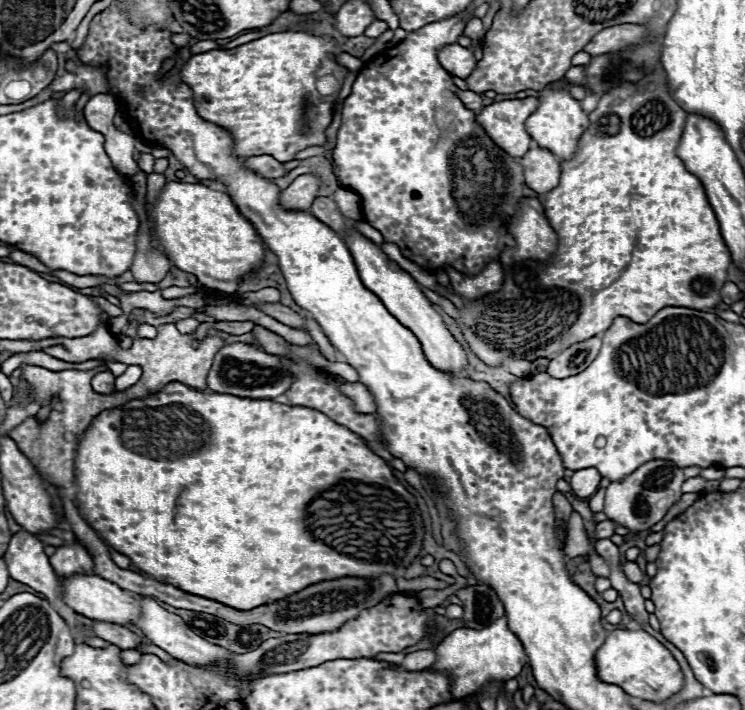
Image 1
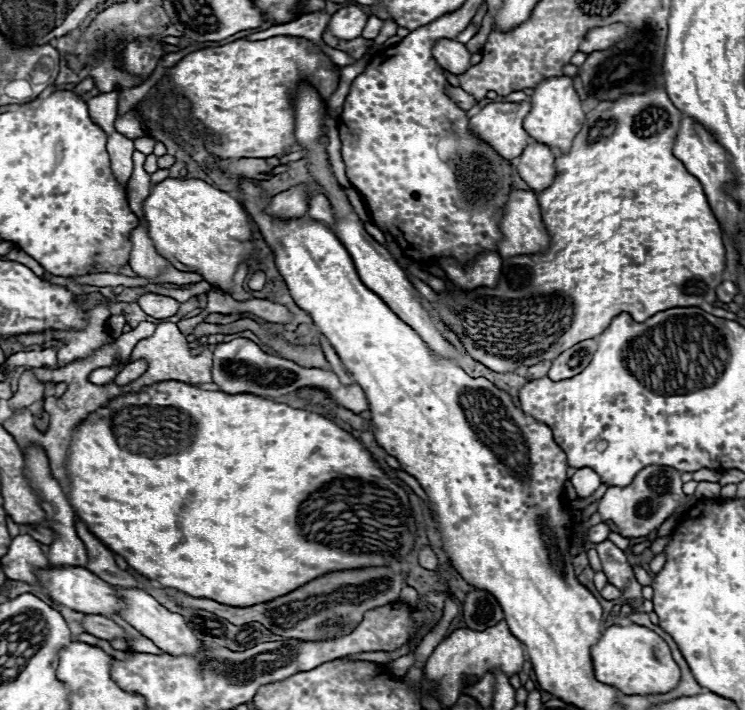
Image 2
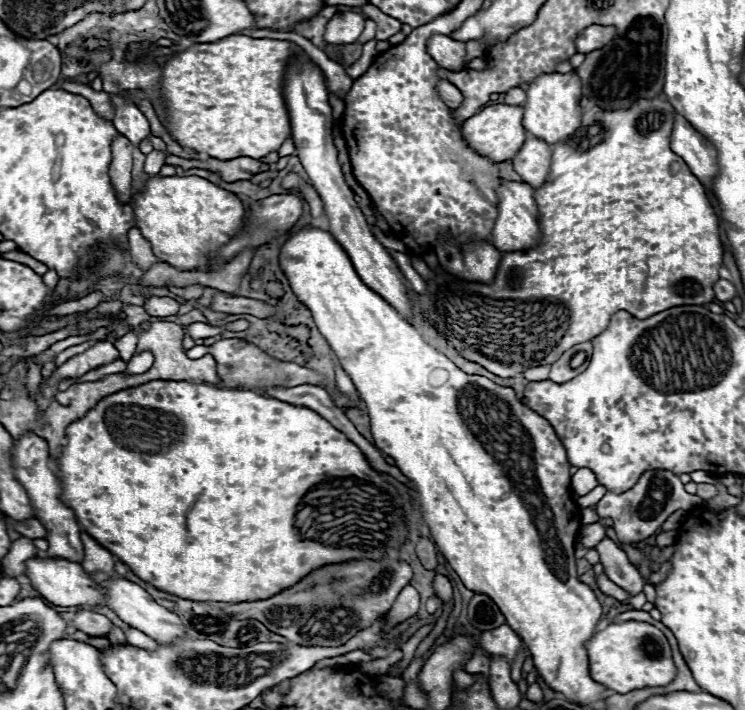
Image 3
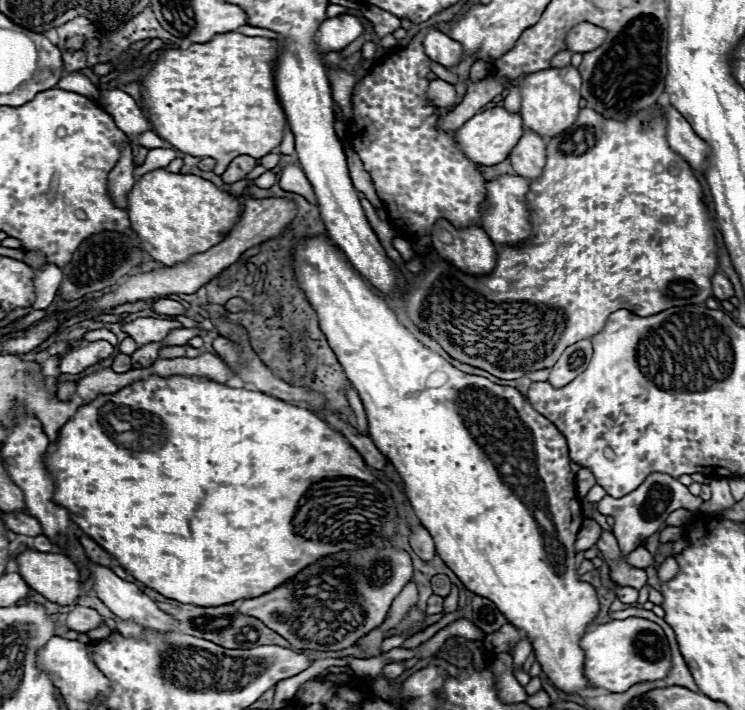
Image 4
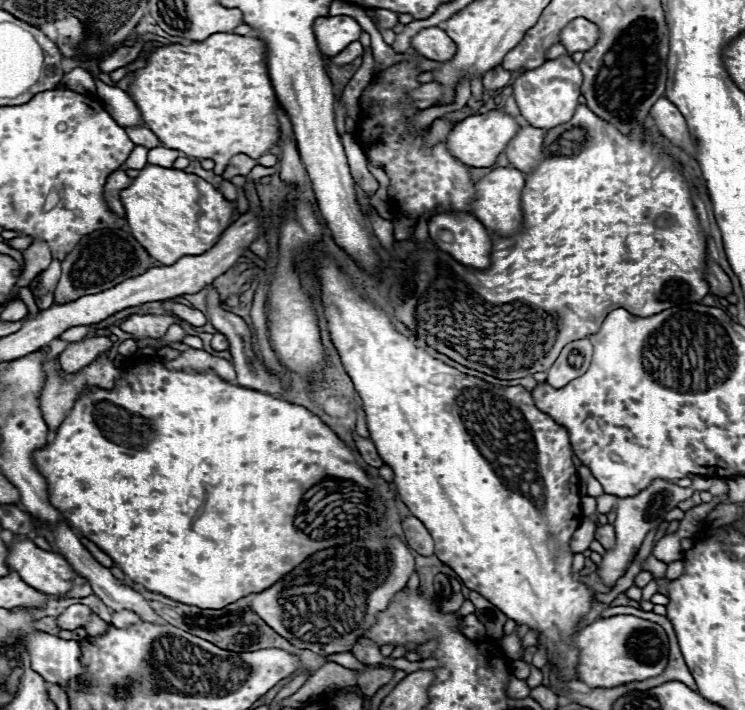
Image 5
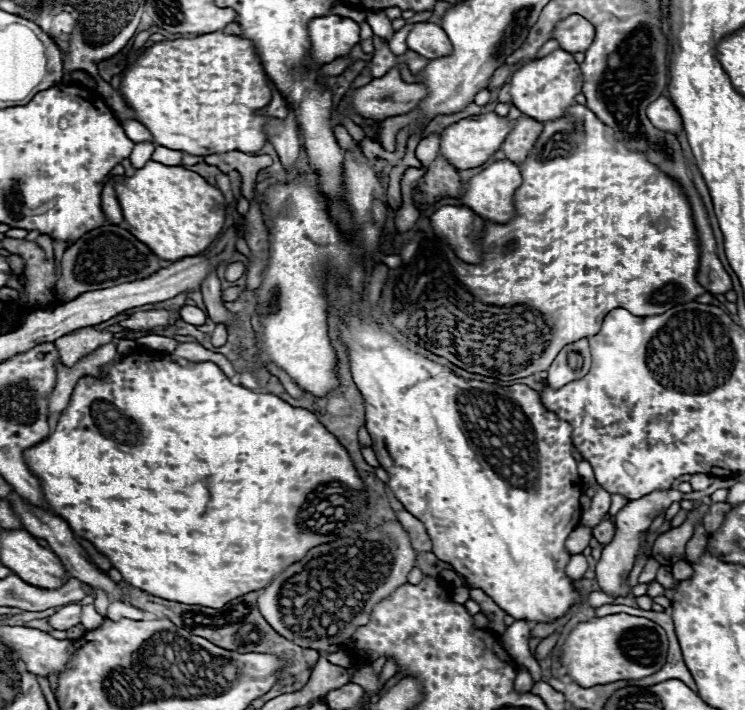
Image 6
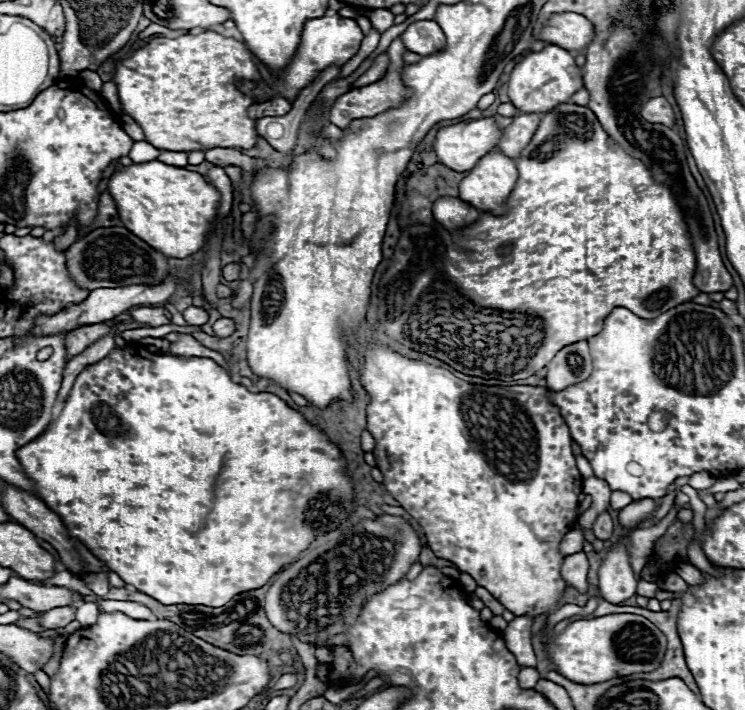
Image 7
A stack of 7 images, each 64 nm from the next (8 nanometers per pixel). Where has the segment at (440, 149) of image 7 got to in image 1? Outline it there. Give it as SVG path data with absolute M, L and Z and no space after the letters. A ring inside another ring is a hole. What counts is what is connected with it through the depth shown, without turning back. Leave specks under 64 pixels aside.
M538 98L502 100L486 106L478 114L478 122L490 138L510 156L522 158L530 150L530 136L524 122L538 110Z

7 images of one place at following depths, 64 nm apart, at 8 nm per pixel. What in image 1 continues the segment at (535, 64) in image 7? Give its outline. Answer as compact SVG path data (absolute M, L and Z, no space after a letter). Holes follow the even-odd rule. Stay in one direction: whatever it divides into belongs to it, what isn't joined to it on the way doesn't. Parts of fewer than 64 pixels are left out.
M544 88L540 94L542 94L540 96L540 106L526 120L526 130L540 148L550 150L554 156L558 156L558 160L572 160L574 152L576 152L576 146L578 146L578 136L582 136L582 132L586 132L586 128L590 126L588 116L580 108L580 102L574 100L568 92Z

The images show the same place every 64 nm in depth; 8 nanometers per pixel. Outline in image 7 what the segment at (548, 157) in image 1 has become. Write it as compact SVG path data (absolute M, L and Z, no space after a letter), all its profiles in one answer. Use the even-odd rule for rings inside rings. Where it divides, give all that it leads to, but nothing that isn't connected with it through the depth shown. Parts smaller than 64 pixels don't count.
M520 114L512 120L512 124L508 128L504 128L504 134L500 138L498 148L502 152L506 152L506 156L510 158L518 158L522 148L526 148L526 144L532 140L534 132L538 130L540 124L540 116L538 114Z

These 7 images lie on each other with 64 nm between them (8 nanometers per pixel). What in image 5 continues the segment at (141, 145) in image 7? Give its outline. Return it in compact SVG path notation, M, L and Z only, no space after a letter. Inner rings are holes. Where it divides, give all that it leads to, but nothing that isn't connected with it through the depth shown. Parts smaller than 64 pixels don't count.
M135 146L126 162L120 166L120 170L136 169L140 170L147 164L149 149L144 146Z

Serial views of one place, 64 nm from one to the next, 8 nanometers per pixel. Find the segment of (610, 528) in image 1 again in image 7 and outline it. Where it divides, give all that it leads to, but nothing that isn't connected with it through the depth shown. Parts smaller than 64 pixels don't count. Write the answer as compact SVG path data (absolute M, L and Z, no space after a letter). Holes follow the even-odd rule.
M576 528L576 530L570 530L570 532L564 536L564 540L562 540L562 544L560 544L560 552L562 552L564 556L576 554L576 552L582 550L582 546L584 546L584 534L582 534L580 528Z

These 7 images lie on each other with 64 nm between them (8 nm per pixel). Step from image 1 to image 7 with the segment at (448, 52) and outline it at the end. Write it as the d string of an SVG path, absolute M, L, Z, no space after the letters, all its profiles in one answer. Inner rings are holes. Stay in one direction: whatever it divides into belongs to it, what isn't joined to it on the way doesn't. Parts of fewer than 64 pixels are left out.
M434 20L412 22L402 34L402 40L410 52L416 52L420 56L430 56L430 52L440 52L446 48L446 36Z

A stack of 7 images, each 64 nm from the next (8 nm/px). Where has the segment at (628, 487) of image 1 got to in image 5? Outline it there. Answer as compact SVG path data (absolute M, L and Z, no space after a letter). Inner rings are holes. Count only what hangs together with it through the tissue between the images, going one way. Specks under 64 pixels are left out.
M652 480L648 488L644 488L638 496L628 496L628 498L616 498L616 496L610 496L610 494L602 494L596 498L597 514L591 515L587 518L591 519L594 523L598 523L598 514L608 514L608 512L618 512L618 518L614 522L614 528L616 528L616 546L614 550L606 552L600 566L598 566L598 572L600 572L600 578L604 584L610 584L614 586L616 580L626 572L628 564L632 562L632 558L636 556L642 540L646 538L646 534L660 526L660 522L664 522L666 514L676 508L682 500L688 500L692 498L692 490L690 488L680 488L678 484L674 482L668 482L668 480Z

